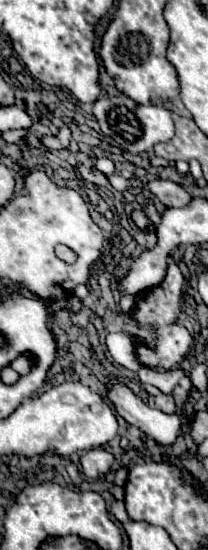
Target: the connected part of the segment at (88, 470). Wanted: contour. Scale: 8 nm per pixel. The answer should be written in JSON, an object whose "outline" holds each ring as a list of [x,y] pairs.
{"outline":[[[104,448],[88,450],[88,452],[80,458],[82,472],[84,472],[84,476],[88,476],[88,478],[98,478],[98,476],[102,476],[102,474],[108,474],[112,462],[114,462],[114,456],[112,456],[110,452],[106,452]]]}

